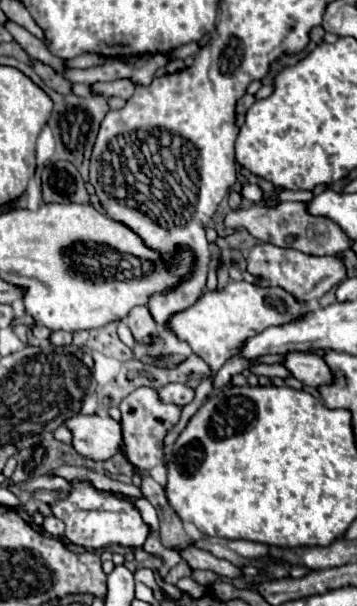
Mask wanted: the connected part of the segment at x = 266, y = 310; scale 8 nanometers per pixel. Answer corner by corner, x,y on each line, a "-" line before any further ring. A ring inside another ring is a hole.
229,280
229,284
221,292
219,290
213,290
213,292
205,290
191,308
171,316
171,320
167,322
165,328
169,332
173,332
179,340
187,342
191,346
191,350
209,364
211,376
200,382
195,389
193,401
182,408
180,420
166,435
164,445
167,446
175,442
190,418
212,393
212,381
217,370
231,356
235,356
239,352
241,344
247,338
263,332
269,326
279,326
279,324
287,324
291,320
297,320
303,314
305,314
305,304
297,302
289,292
285,292
281,288
259,288
259,286
253,286
245,280

